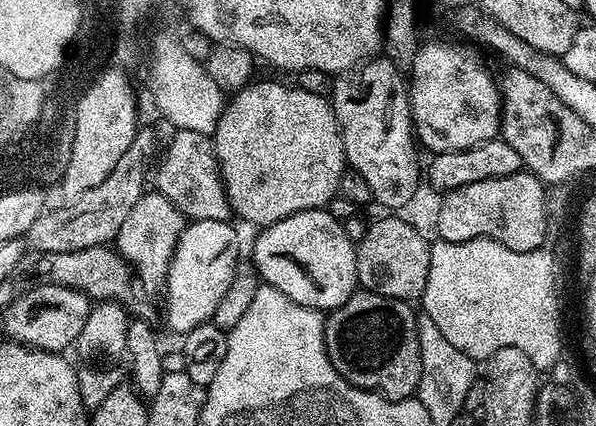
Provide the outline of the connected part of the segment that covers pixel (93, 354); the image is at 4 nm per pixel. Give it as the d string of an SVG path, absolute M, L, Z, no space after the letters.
M105 299L90 308L89 318L83 323L83 331L79 331L75 346L77 382L86 410L98 409L107 395L111 395L111 391L122 384L124 377L121 376L127 373L129 324L126 310L116 300Z

